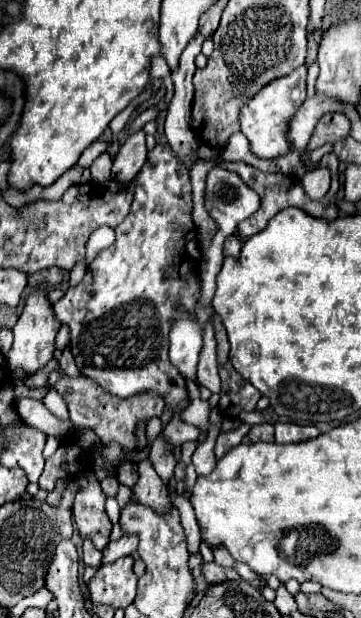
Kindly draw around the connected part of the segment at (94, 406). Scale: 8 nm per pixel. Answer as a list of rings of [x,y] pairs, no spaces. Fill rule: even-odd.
[[[64,376],[54,384],[54,388],[66,400],[72,424],[76,428],[92,428],[102,444],[110,444],[110,442],[118,440],[124,452],[136,450],[136,444],[138,444],[136,442],[136,426],[140,422],[148,422],[154,416],[160,418],[164,412],[164,400],[152,392],[138,394],[128,400],[120,400],[116,396],[106,394],[94,380],[88,380],[86,376],[78,376],[78,378]],[[104,398],[108,398],[108,400],[104,400]]]

